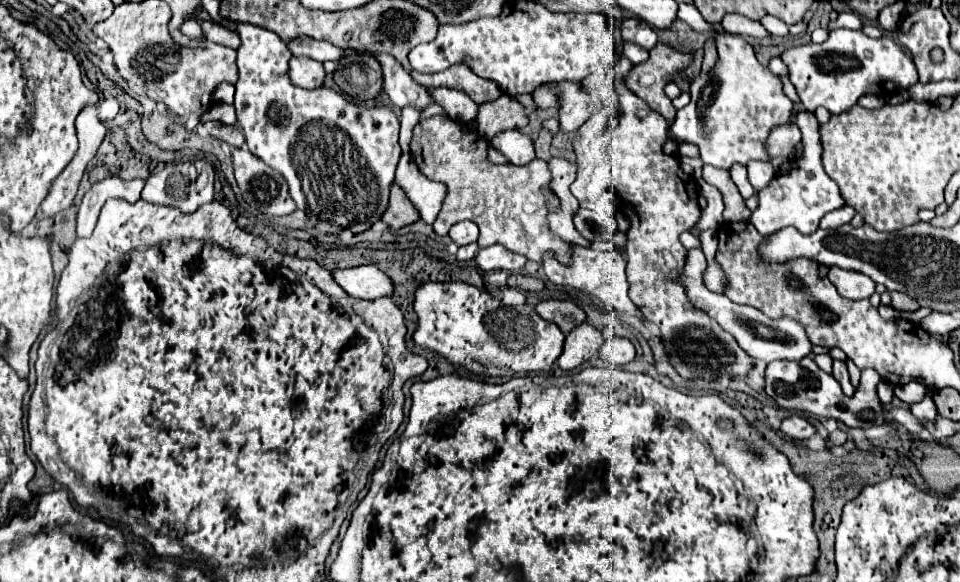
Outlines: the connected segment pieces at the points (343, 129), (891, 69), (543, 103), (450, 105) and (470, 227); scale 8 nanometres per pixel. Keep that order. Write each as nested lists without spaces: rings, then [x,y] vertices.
[[[236,22],[236,26],[242,46],[238,48],[236,60],[240,80],[236,82],[234,106],[250,152],[284,176],[292,200],[300,210],[306,212],[308,220],[318,232],[338,236],[350,226],[360,226],[360,232],[368,230],[388,208],[390,184],[394,182],[394,172],[400,158],[400,120],[390,106],[368,108],[364,104],[350,102],[344,94],[324,86],[314,90],[292,86],[288,78],[288,62],[292,58],[290,48],[274,32],[240,22]]]
[[[834,30],[824,44],[790,48],[782,54],[782,60],[790,68],[790,82],[796,86],[796,92],[808,112],[824,106],[830,114],[842,114],[864,94],[888,96],[918,82],[916,66],[900,44],[886,36],[874,40],[858,30]]]
[[[540,87],[531,94],[534,102],[536,103],[538,109],[552,108],[552,106],[558,106],[560,102],[560,94],[556,94],[556,90],[548,90],[548,88]]]
[[[428,86],[428,94],[436,104],[440,104],[452,120],[470,122],[478,116],[478,104],[462,90],[452,88],[432,88]]]
[[[458,222],[456,226],[450,228],[448,232],[450,240],[458,246],[466,246],[470,242],[478,240],[478,226],[474,222]]]

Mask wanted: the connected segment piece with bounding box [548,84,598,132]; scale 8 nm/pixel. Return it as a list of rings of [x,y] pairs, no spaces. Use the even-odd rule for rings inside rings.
[[[548,84],[562,92],[560,102],[560,128],[562,132],[576,132],[598,108],[598,100],[582,92],[580,84]]]

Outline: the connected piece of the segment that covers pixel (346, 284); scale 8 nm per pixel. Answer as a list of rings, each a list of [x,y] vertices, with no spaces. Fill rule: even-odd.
[[[372,264],[348,268],[348,270],[336,270],[332,276],[354,298],[378,300],[382,296],[392,296],[394,292],[392,280]]]

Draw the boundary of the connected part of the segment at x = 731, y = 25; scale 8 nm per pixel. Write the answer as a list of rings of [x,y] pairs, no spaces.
[[[728,14],[724,16],[722,20],[722,28],[724,32],[730,32],[730,34],[740,34],[744,38],[752,36],[752,38],[766,38],[768,32],[764,30],[764,26],[760,22],[752,22],[744,16],[736,16],[736,14]]]

